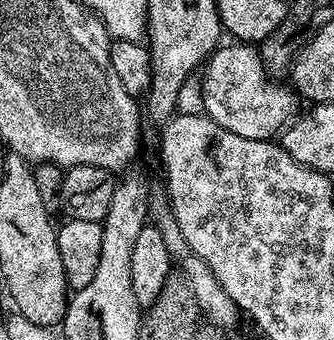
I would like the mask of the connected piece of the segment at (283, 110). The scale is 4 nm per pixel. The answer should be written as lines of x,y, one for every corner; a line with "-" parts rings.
240,41
232,45
234,47
218,46
200,72
204,114
215,121
215,125
239,133
239,137
272,140
298,114
299,96
292,86
285,84
284,87
268,79
270,76
256,46

